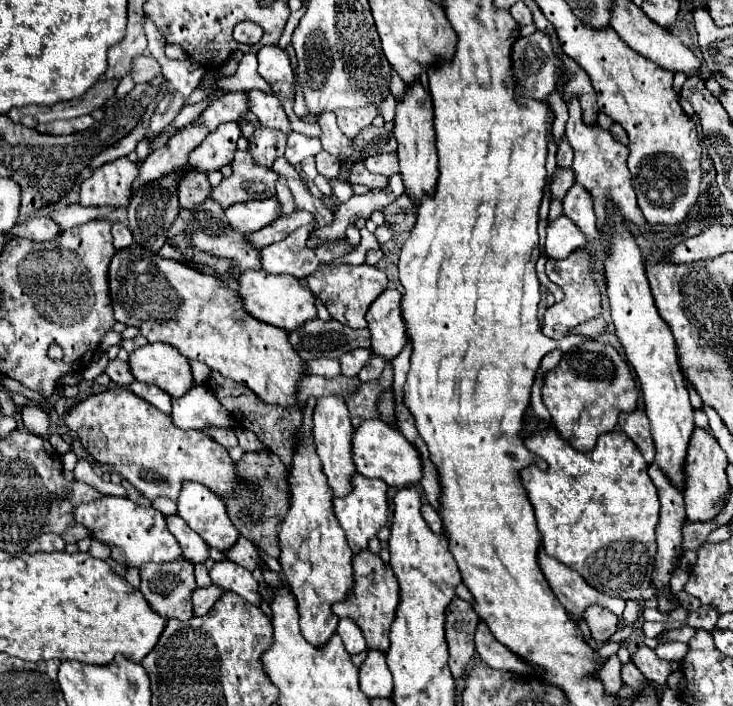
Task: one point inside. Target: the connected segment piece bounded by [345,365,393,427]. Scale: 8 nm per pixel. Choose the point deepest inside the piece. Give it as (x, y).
(363, 405)

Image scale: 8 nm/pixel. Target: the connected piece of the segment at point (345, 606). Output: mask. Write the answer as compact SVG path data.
M361 551L353 555L353 587L345 601L333 605L333 613L337 617L351 617L363 631L367 647L387 651L389 649L389 629L395 619L395 609L399 603L399 585L395 573L389 563L385 563L379 555Z

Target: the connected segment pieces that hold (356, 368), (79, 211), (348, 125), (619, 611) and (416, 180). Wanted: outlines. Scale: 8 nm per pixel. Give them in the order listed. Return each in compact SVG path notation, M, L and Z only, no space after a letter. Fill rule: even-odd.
M353 349L353 351L345 353L339 359L339 363L341 363L341 375L355 377L365 367L365 363L369 361L369 357L371 357L369 349Z
M69 203L69 205L63 205L61 209L53 211L49 217L57 223L59 233L63 233L63 231L83 225L87 221L107 217L113 211L115 211L115 207L83 207L81 203Z
M373 105L359 107L359 109L335 109L335 115L337 115L339 129L345 133L345 137L353 141L361 133L361 129L371 125L371 121L379 115L379 109Z
M543 549L539 551L539 565L541 565L541 571L545 573L555 597L559 599L559 603L569 613L573 613L577 619L583 617L583 611L589 605L605 607L605 609L613 611L619 617L623 615L623 609L625 609L625 601L623 599L607 597L607 595L595 591L591 585L585 583L585 579L579 573L571 571L569 567L559 563L557 559L549 557Z
M415 81L405 89L405 97L397 103L395 111L395 139L399 143L399 167L405 183L405 191L417 205L425 195L431 195L437 183L437 149L435 149L435 129L433 129L433 103L425 87Z

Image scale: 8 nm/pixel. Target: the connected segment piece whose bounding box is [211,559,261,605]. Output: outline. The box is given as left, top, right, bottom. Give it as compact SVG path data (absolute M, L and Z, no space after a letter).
M227 559L217 561L211 569L211 581L213 581L213 585L217 585L225 591L233 591L233 593L241 595L243 599L247 599L253 605L261 603L259 583L253 579L251 571L235 565L233 561L227 561Z

